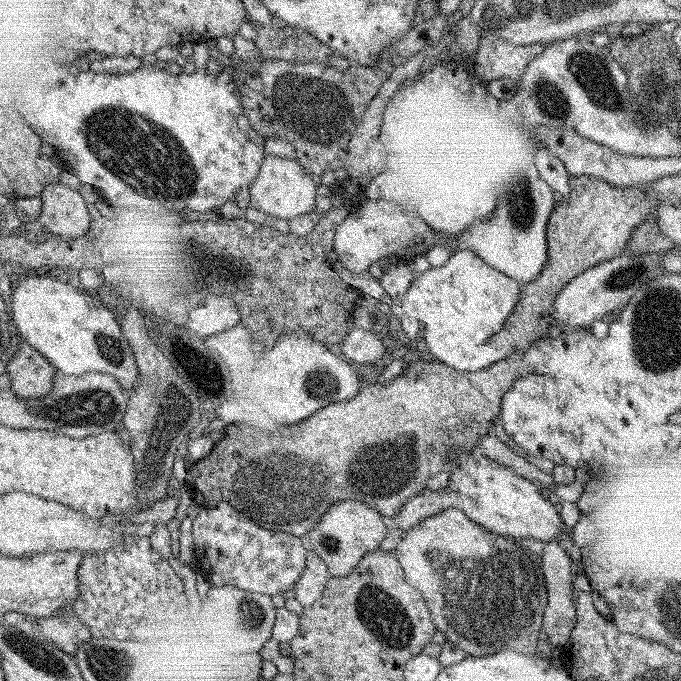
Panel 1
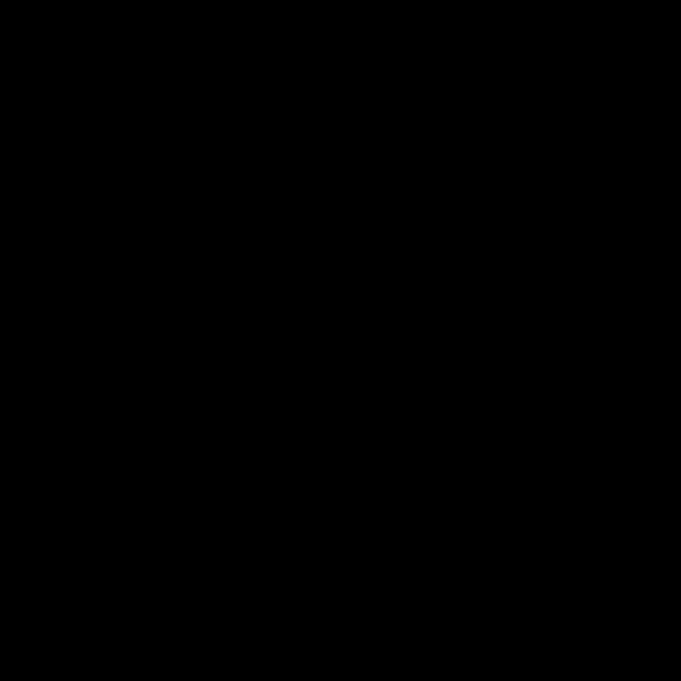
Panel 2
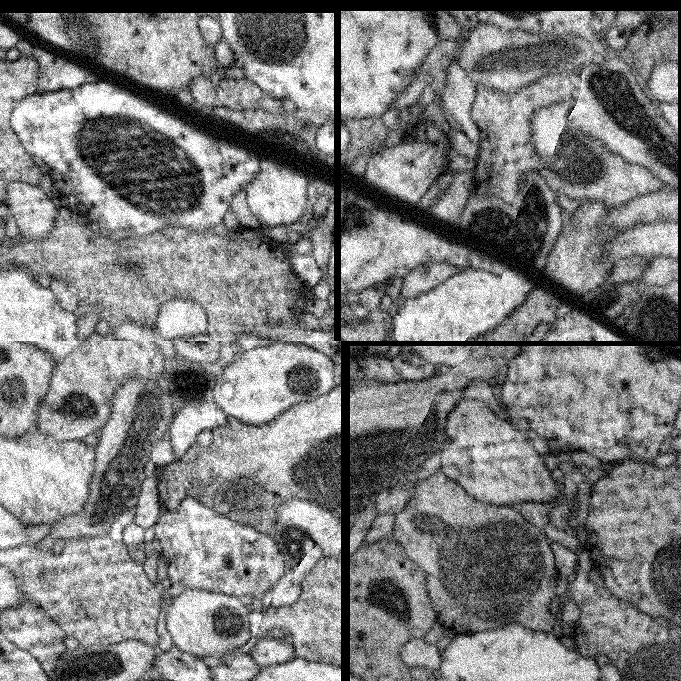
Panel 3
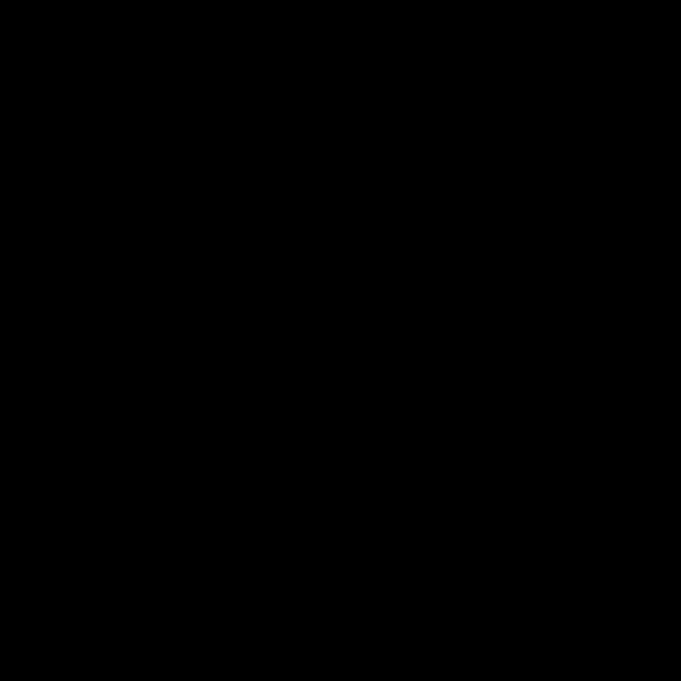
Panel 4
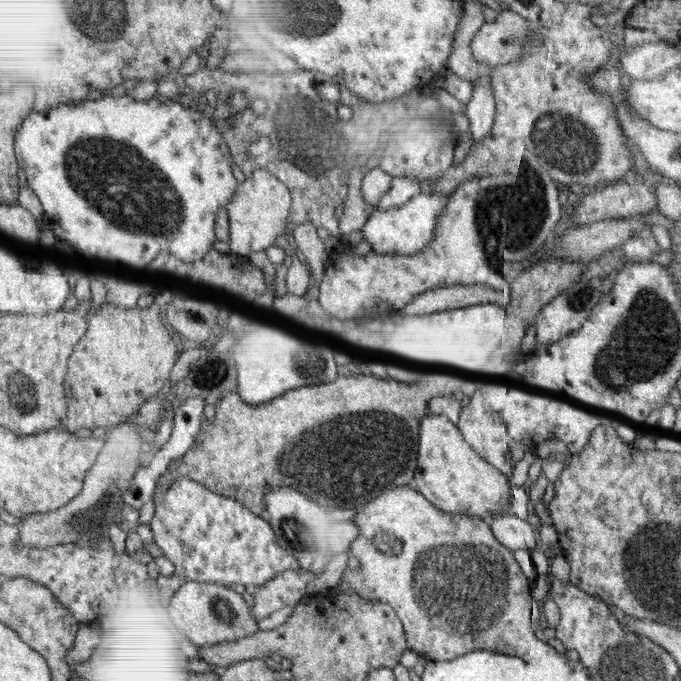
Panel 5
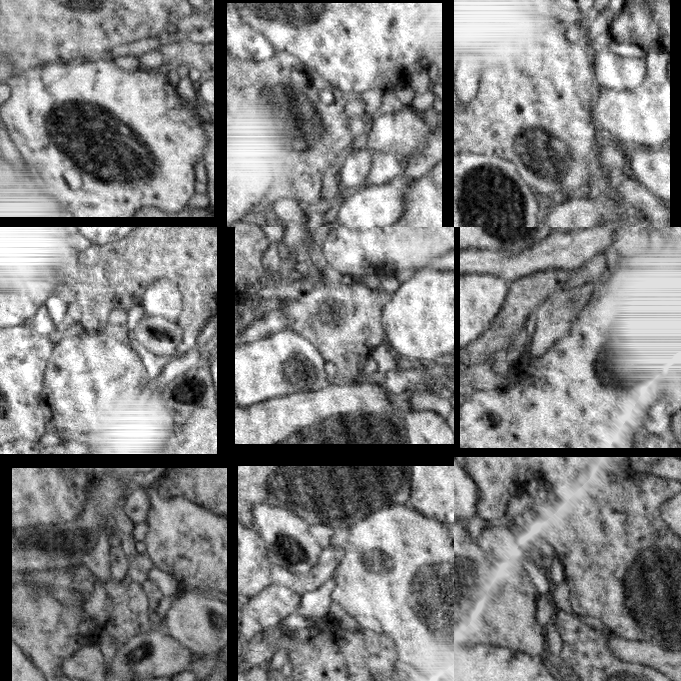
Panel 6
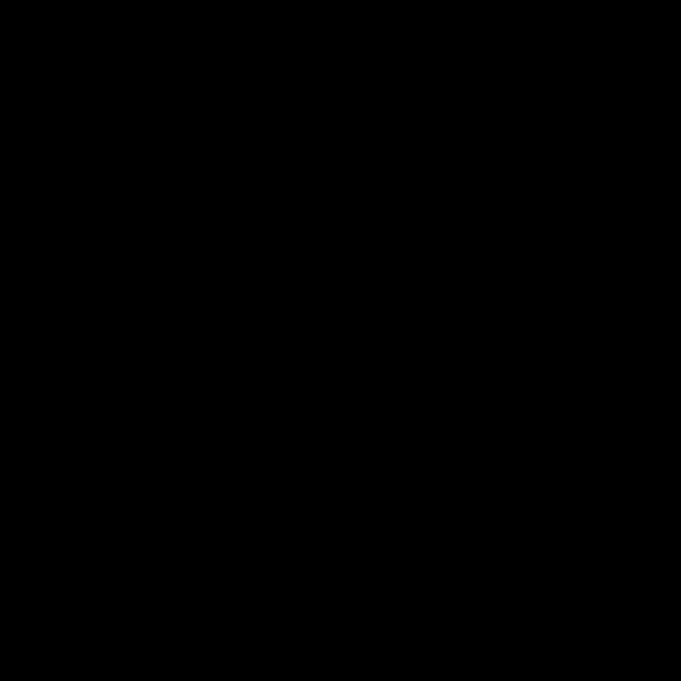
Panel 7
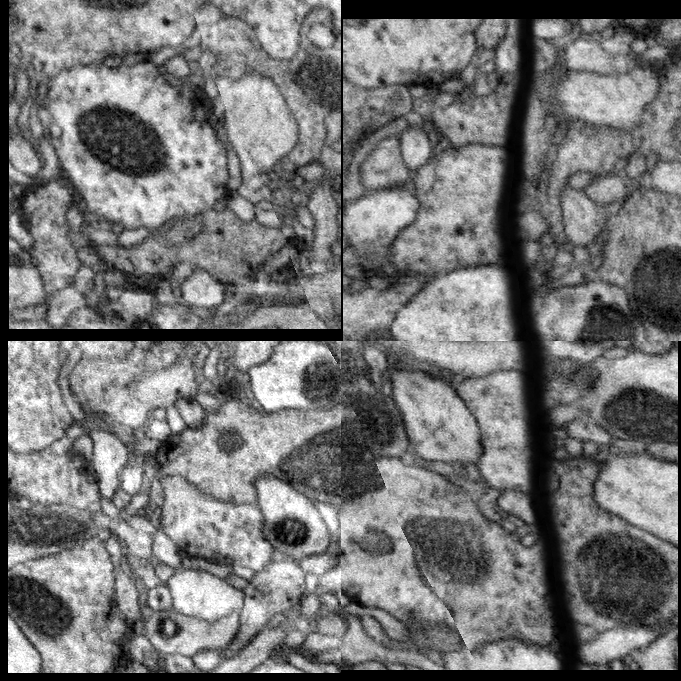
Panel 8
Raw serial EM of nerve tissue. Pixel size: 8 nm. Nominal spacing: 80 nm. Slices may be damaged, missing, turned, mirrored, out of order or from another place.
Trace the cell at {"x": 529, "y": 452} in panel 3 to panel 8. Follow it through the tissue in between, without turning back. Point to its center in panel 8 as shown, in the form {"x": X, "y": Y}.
{"x": 441, "y": 429}

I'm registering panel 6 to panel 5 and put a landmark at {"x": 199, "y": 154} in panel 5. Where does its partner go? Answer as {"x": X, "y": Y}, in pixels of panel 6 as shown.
{"x": 183, "y": 118}

